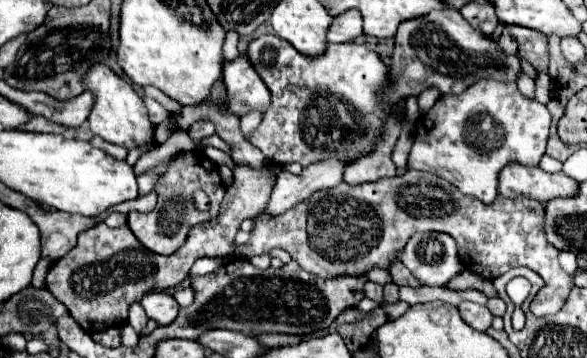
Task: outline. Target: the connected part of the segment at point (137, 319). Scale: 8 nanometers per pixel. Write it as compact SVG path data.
M132 302L132 306L128 308L128 324L136 330L136 332L140 332L144 326L146 326L146 312L144 312L144 308L140 306L140 302Z

